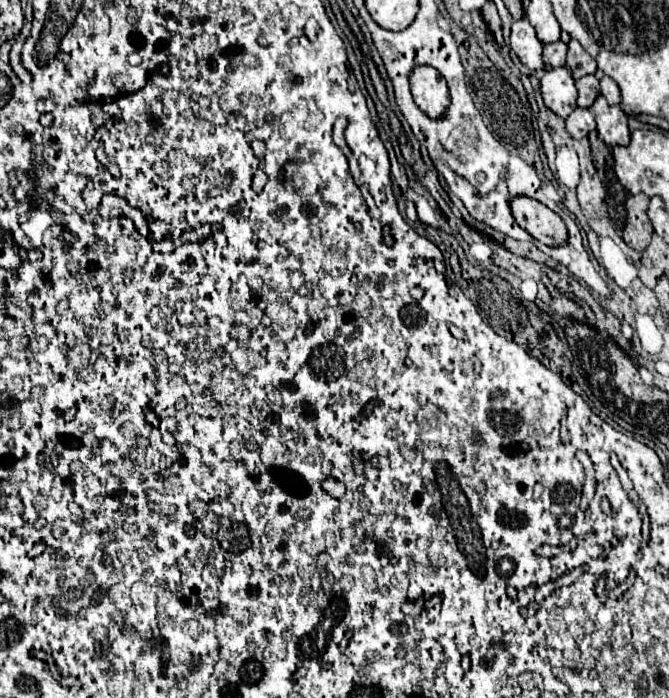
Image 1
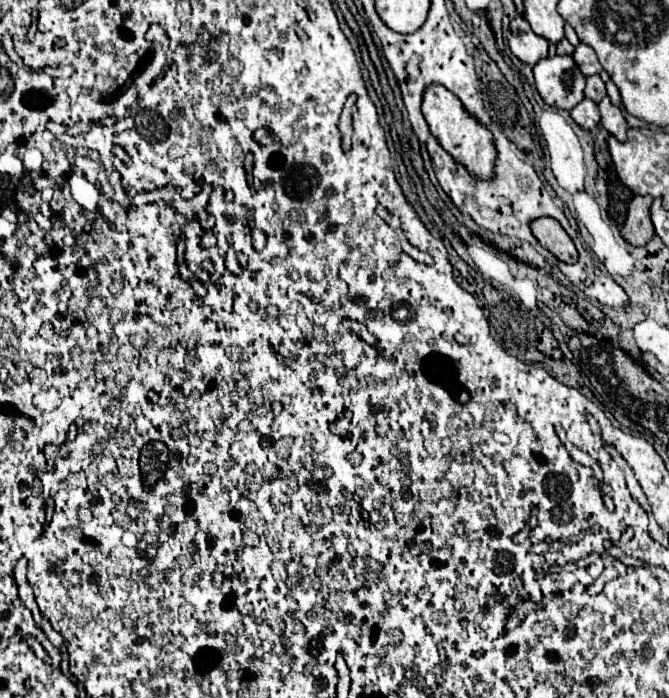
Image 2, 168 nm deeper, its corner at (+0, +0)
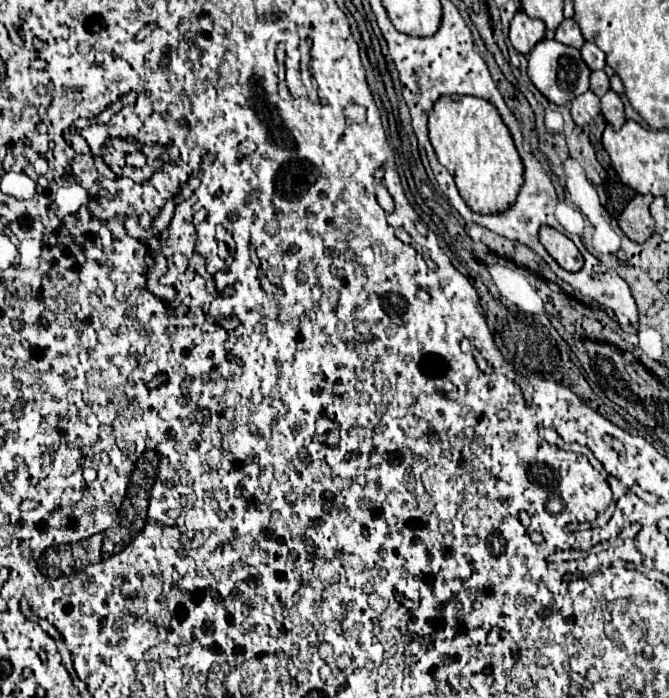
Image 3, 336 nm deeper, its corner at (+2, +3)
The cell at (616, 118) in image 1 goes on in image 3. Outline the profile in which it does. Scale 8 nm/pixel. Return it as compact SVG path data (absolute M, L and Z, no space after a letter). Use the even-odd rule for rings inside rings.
M607 91L605 97L601 97L601 111L605 119L613 125L615 131L619 131L625 123L625 111L623 111L623 101L615 91Z

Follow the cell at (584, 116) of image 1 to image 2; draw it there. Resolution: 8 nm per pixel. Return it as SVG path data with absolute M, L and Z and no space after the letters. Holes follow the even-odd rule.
M581 100L573 110L571 110L571 118L583 128L583 130L593 130L599 124L599 110L597 104L593 100Z

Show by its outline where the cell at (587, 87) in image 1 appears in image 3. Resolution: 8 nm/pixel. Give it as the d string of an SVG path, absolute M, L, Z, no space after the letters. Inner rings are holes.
M593 71L591 73L591 91L597 95L597 97L603 97L607 91L609 91L609 77L605 75L605 71Z

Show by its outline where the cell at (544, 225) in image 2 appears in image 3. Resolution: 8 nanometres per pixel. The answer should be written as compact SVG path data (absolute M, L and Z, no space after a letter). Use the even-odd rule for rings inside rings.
M543 227L541 233L539 233L539 239L543 243L543 247L549 251L549 255L567 271L575 273L575 271L581 271L583 267L583 255L579 253L579 249L575 247L575 243L559 233L557 229L553 227Z

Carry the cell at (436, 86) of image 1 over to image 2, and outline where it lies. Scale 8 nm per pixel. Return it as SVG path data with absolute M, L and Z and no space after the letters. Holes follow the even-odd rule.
M427 86L423 94L423 116L431 128L431 134L441 142L441 146L461 164L467 166L479 178L493 176L493 162L495 162L495 148L491 140L491 132L485 130L471 114L467 114L461 100L451 94L445 86Z

